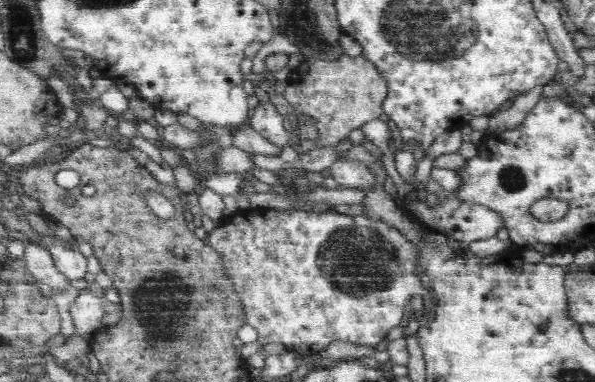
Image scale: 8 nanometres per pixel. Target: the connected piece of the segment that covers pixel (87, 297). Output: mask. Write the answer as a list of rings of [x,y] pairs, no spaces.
[[[90,289],[79,292],[77,298],[71,302],[69,311],[75,326],[75,333],[87,340],[99,333],[103,327],[101,319],[106,313],[104,305]]]

